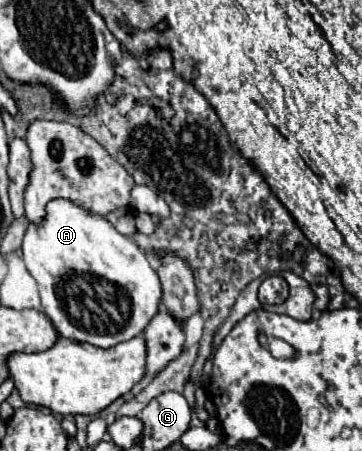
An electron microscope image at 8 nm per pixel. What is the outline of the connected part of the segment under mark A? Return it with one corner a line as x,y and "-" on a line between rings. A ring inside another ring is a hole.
53,200
51,204
47,204
47,216
45,216
43,224
27,226
27,232
23,238
23,260
27,264
27,270
39,284
41,304
43,304
45,314
49,316
53,326
59,330
59,336
63,336
63,338
87,342
97,348
111,348
119,342
125,342
125,340
131,340
131,338
143,334
145,326
159,312
159,304
161,304
161,296
163,296
161,280
159,280
157,272
151,268
145,252
137,246
137,242
131,236
119,234
107,222
107,218
87,214
79,206
71,204
69,200
-
73,276
83,276
83,278
91,276
105,290
103,292
105,298
97,296
97,300
87,298
91,302
85,302
81,292
63,292
61,286
65,286
65,284
61,284
61,282
71,280

